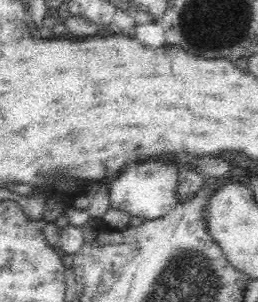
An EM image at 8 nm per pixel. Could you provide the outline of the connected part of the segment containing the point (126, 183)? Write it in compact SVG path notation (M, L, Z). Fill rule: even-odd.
M166 158L146 159L147 163L137 163L133 167L124 167L110 182L109 204L135 217L154 220L163 217L177 202L178 167Z

